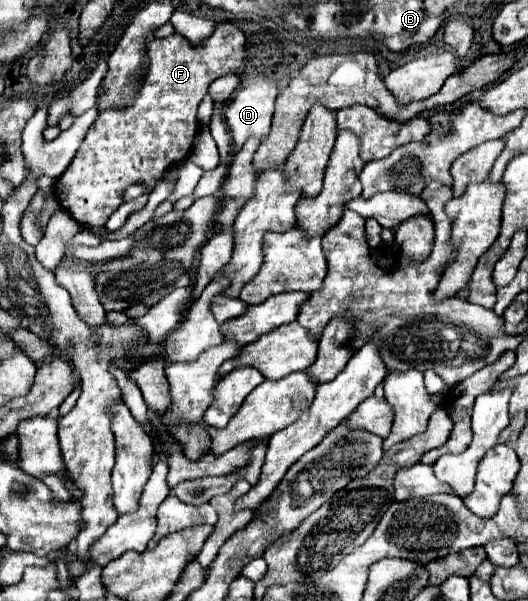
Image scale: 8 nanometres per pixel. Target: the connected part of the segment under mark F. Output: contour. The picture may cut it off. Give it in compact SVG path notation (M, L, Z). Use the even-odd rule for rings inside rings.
M220 22L218 28L214 30L214 34L200 46L192 46L184 36L180 34L172 34L168 38L152 38L146 44L146 52L150 58L150 66L148 66L148 74L146 80L142 84L142 88L138 90L136 98L132 100L130 106L124 108L108 108L102 110L96 118L96 122L92 124L92 128L86 134L86 140L82 142L76 158L72 160L72 164L68 166L68 170L60 176L60 180L56 182L56 196L58 202L62 204L64 210L68 210L72 214L74 220L78 220L80 224L86 226L102 226L106 224L106 220L110 218L110 214L122 204L122 190L130 184L144 184L148 190L154 188L154 184L158 182L158 178L162 178L162 174L180 164L184 158L188 158L188 154L192 152L194 146L194 138L200 130L198 118L196 118L196 110L200 100L204 98L204 94L208 92L208 86L228 74L228 72L236 72L240 74L244 70L244 34L230 22ZM122 118L128 118L128 124L122 124Z

